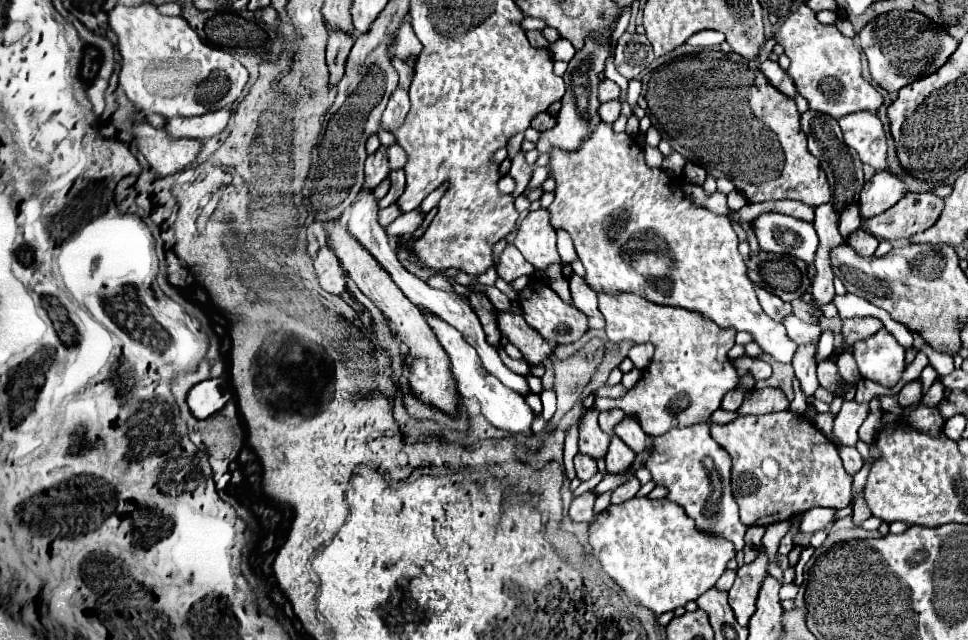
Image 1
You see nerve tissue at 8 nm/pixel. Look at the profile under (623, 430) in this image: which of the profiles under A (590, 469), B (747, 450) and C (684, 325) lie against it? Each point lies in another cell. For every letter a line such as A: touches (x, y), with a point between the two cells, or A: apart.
A: apart
B: apart
C: touches (639, 424)

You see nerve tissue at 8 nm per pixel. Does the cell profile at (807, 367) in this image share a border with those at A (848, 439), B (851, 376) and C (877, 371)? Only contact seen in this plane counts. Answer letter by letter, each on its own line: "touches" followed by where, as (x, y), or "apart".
A: apart
B: apart
C: apart

